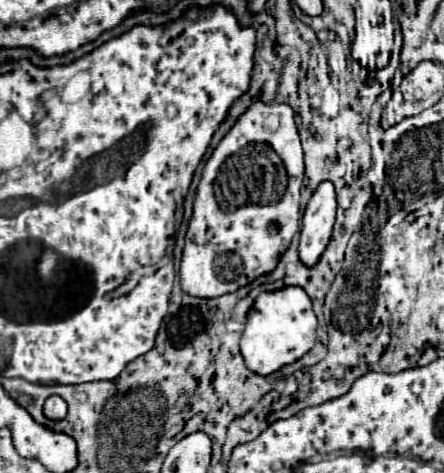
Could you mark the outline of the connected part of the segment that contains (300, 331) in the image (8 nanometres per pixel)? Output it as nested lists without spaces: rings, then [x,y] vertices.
[[[284,286],[280,290],[258,294],[258,298],[254,300],[252,308],[246,314],[244,332],[240,338],[240,352],[242,352],[246,366],[252,372],[268,376],[268,374],[280,370],[282,366],[292,364],[298,358],[302,358],[314,346],[314,342],[316,342],[316,314],[312,312],[312,302],[310,302],[308,294],[300,286]]]

